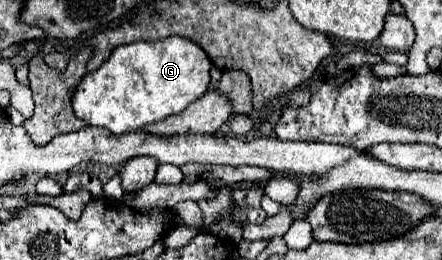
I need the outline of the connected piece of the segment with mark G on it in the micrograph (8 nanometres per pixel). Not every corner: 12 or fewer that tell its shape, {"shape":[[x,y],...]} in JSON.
{"shape":[[190,38],[132,42],[88,72],[72,108],[114,134],[210,88]]}

